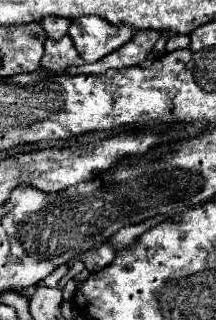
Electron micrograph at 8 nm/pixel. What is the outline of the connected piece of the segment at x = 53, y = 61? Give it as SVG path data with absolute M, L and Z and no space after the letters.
M64 35L58 43L50 43L46 39L44 43L44 57L42 57L42 67L54 73L64 73L64 69L72 65L84 65L78 53L74 51L74 43L68 35Z

